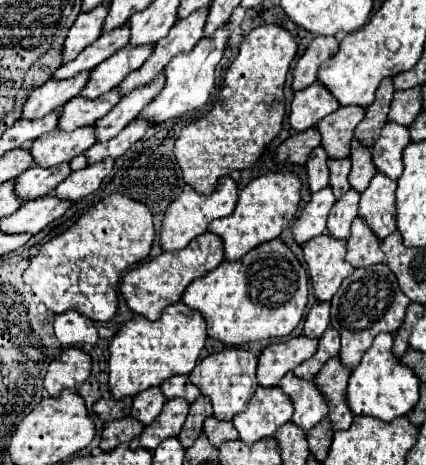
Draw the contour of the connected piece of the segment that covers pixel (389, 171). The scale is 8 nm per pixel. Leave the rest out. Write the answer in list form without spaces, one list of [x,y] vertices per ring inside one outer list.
[[[387,122],[381,130],[381,138],[371,148],[373,166],[379,174],[397,180],[401,176],[401,152],[409,144],[409,128]]]

